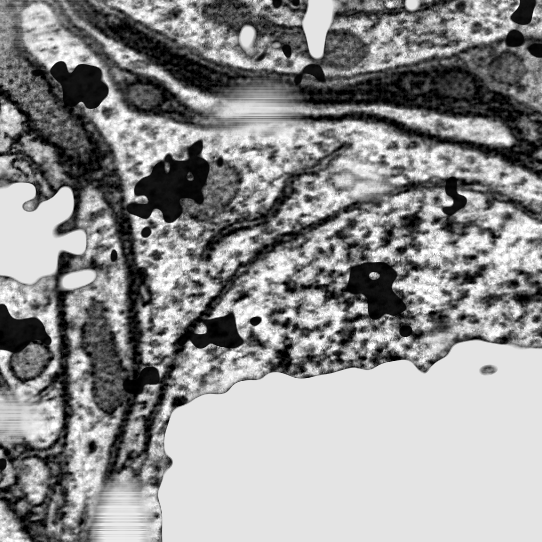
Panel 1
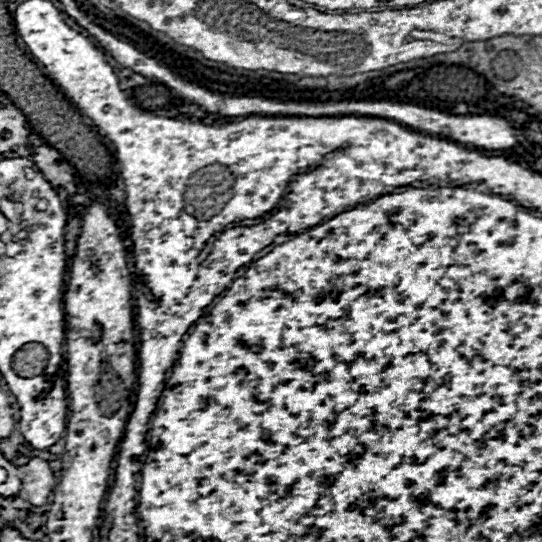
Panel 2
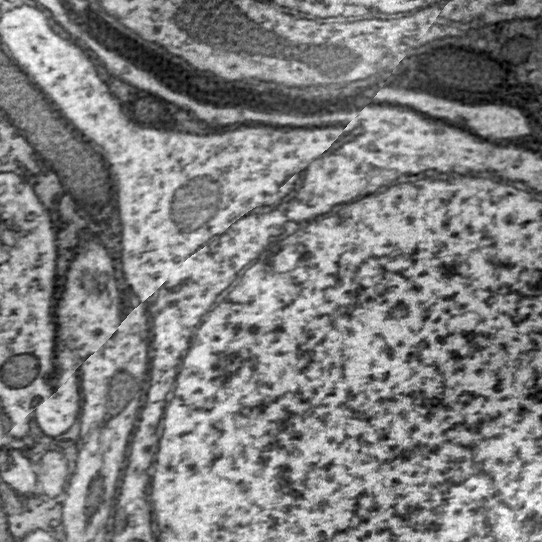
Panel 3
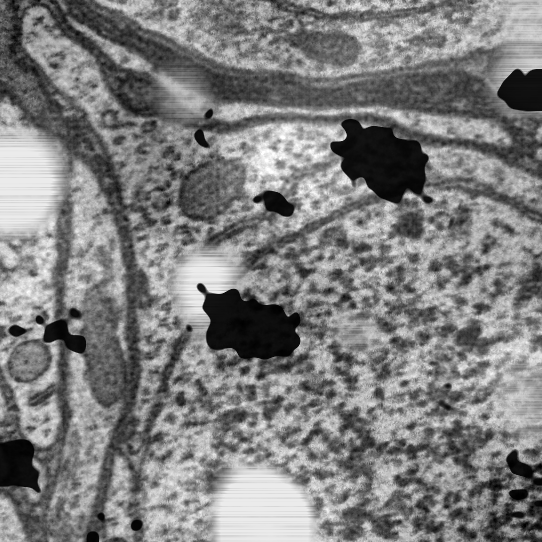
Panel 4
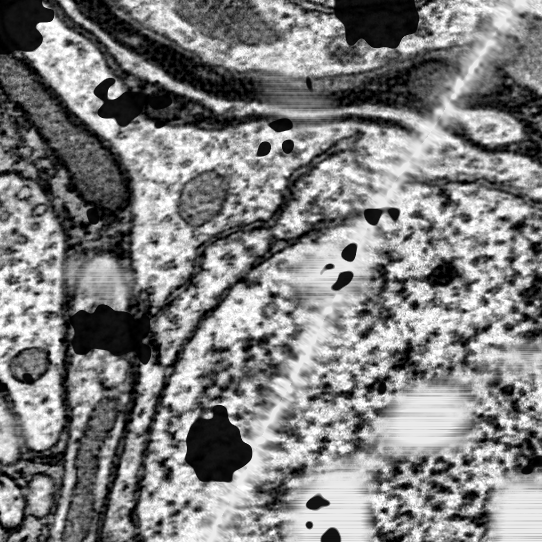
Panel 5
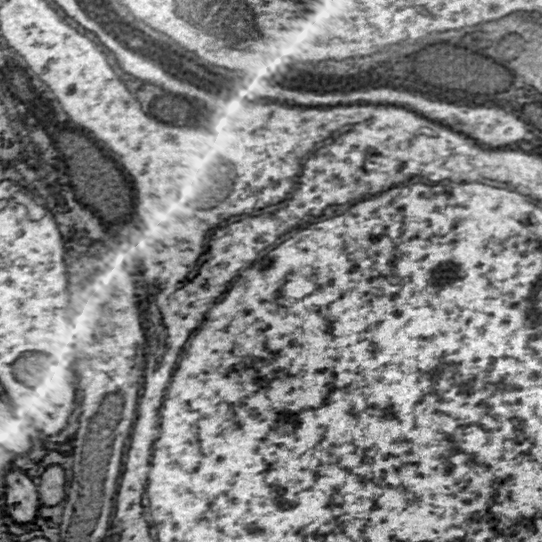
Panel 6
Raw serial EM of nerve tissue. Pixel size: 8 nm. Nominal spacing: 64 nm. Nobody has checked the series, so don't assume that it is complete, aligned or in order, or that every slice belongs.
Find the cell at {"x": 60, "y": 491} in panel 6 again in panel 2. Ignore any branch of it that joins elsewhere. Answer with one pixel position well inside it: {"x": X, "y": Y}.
{"x": 38, "y": 478}

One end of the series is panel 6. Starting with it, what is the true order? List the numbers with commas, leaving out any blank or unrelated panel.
6, 5, 3, 2, 1, 4

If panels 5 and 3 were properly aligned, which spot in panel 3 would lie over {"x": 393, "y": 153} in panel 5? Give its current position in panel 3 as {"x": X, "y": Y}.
{"x": 406, "y": 133}

